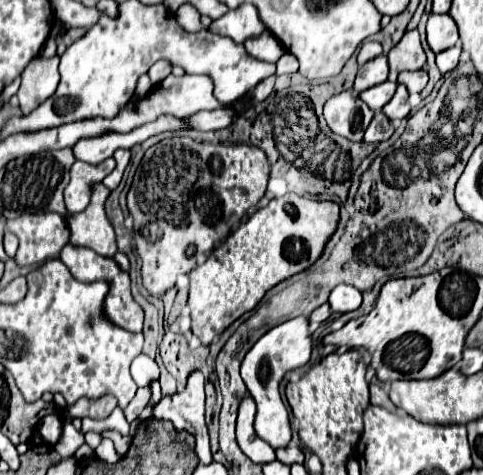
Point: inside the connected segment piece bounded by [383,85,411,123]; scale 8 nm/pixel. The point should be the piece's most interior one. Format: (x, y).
(398, 108)

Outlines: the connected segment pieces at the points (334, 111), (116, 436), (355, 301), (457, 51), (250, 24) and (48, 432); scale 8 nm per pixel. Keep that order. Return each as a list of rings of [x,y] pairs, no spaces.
[[[353,91],[333,95],[323,109],[323,117],[333,133],[355,143],[363,141],[363,133],[373,121],[373,115],[373,109],[369,109]]]
[[[112,430],[112,435],[108,438],[114,442],[115,448],[121,456],[124,456],[128,452],[132,442],[131,436],[122,436],[117,431]]]
[[[337,285],[329,295],[329,305],[333,313],[347,313],[361,307],[361,293],[349,285]]]
[[[457,43],[455,47],[443,51],[443,53],[437,53],[437,67],[441,73],[449,73],[457,67],[459,63],[459,55],[461,55],[461,43]]]
[[[243,3],[239,9],[229,11],[227,15],[211,23],[211,33],[229,37],[235,43],[245,43],[249,37],[255,37],[255,33],[261,31],[263,31],[263,23],[259,21],[257,9],[247,3]]]
[[[47,415],[47,417],[39,423],[39,433],[43,435],[43,439],[45,439],[49,445],[55,445],[57,439],[59,439],[59,433],[61,433],[61,421],[59,421],[59,417]]]

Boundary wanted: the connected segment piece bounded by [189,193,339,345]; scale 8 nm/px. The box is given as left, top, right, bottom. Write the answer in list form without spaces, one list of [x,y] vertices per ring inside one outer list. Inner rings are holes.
[[[287,193],[269,201],[267,207],[257,209],[203,265],[191,271],[189,307],[193,335],[197,335],[203,345],[211,345],[235,319],[253,311],[273,285],[309,269],[319,259],[337,221],[339,203],[311,201],[295,193]]]

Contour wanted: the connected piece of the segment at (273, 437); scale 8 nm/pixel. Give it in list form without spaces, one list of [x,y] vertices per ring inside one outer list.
[[[295,317],[289,319],[271,331],[267,331],[247,353],[241,365],[241,377],[253,395],[257,403],[257,417],[255,417],[255,431],[257,435],[267,441],[273,449],[287,447],[291,441],[291,423],[289,423],[289,411],[281,399],[279,383],[285,377],[287,371],[293,371],[297,367],[303,367],[311,357],[311,335],[309,335],[309,321],[307,317]]]

